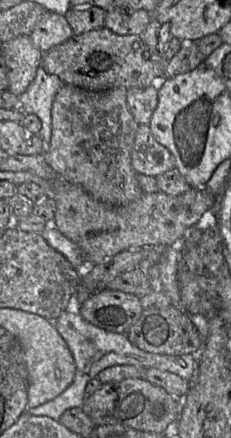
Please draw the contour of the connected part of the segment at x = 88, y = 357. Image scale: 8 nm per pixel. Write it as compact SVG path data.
M63 312L52 321L58 333L66 342L76 365L76 372L72 383L56 398L34 408L27 408L26 412L35 416L47 416L58 421L64 411L82 407L85 399L85 387L88 381L95 378L102 370L114 365L134 365L146 368L157 368L168 371L191 381L197 372L199 357L202 349L188 355L162 355L143 351L134 346L124 333L115 333L96 327L85 321L79 312Z

